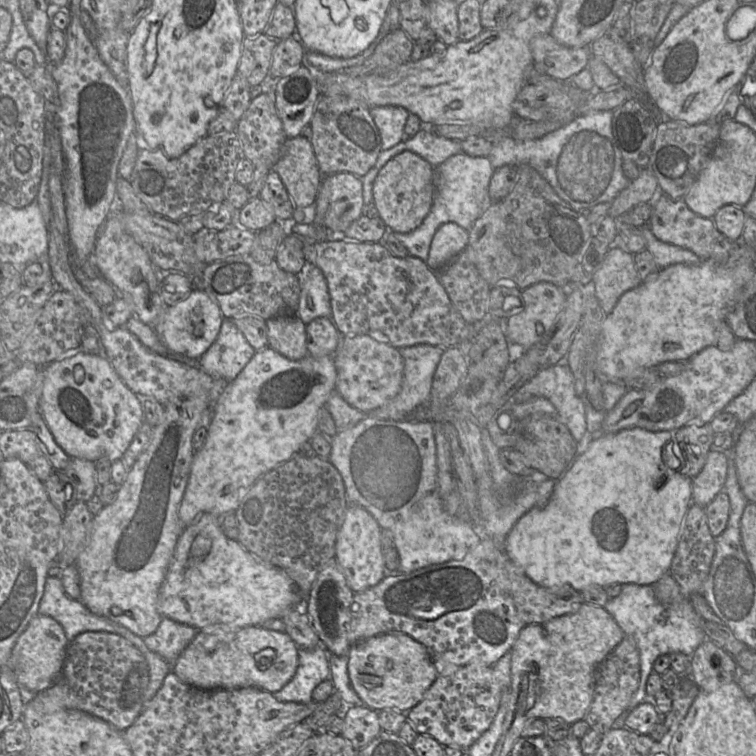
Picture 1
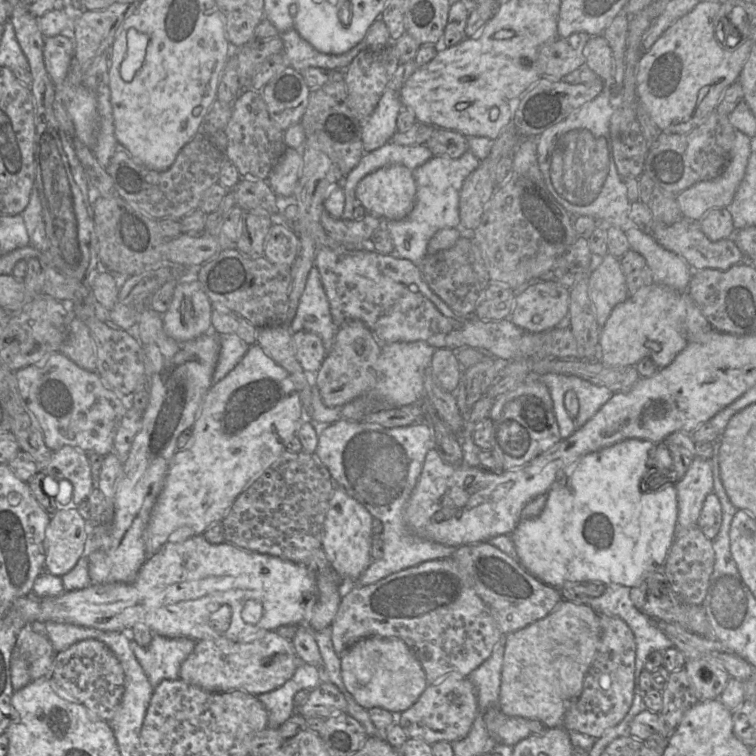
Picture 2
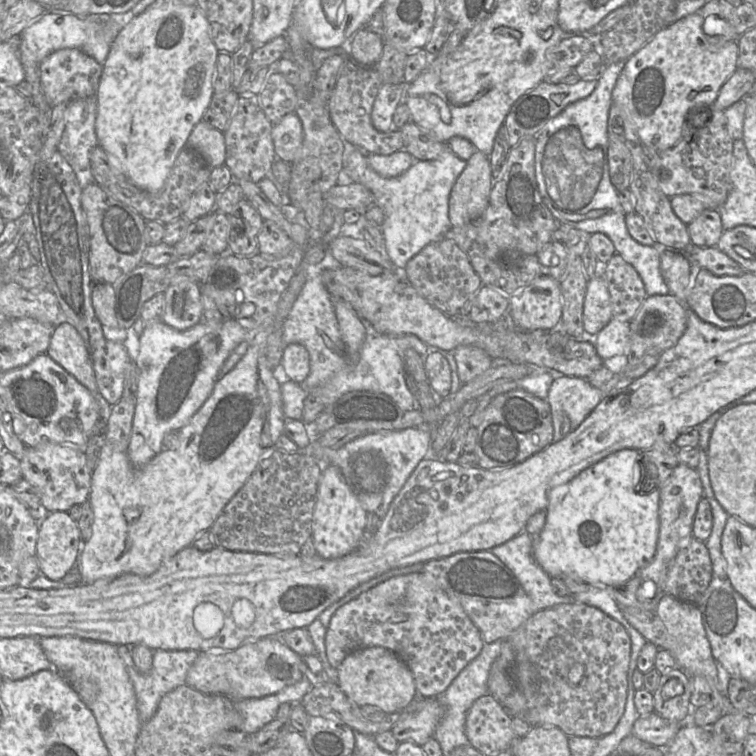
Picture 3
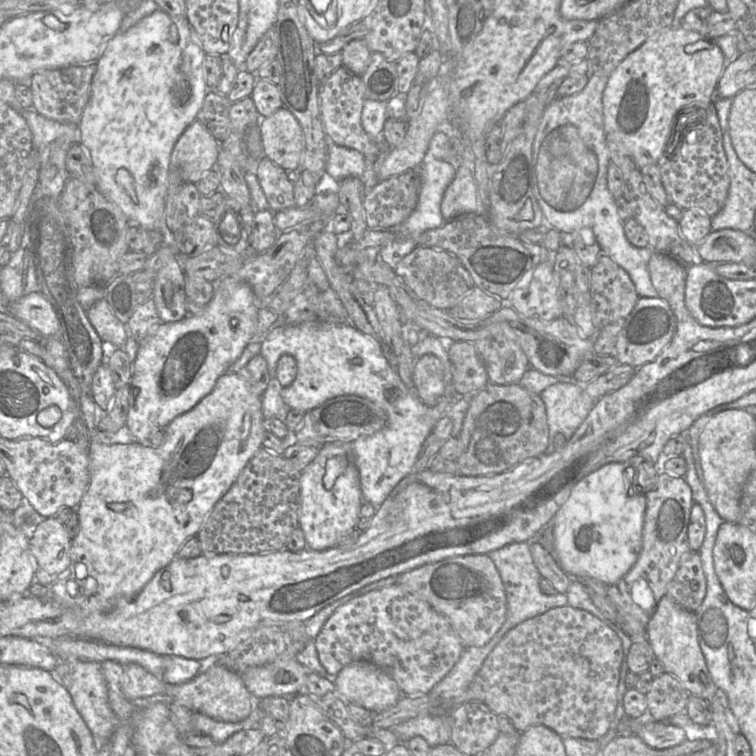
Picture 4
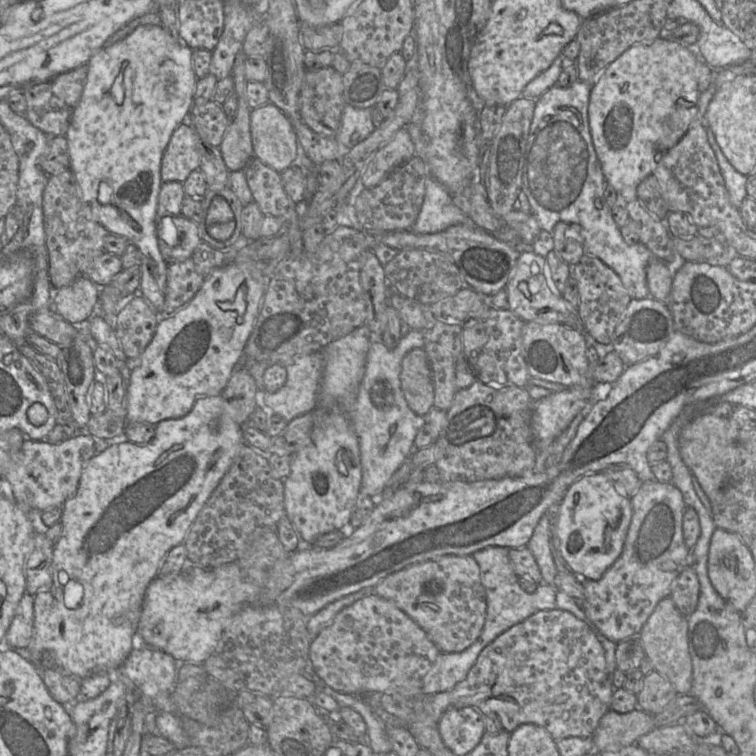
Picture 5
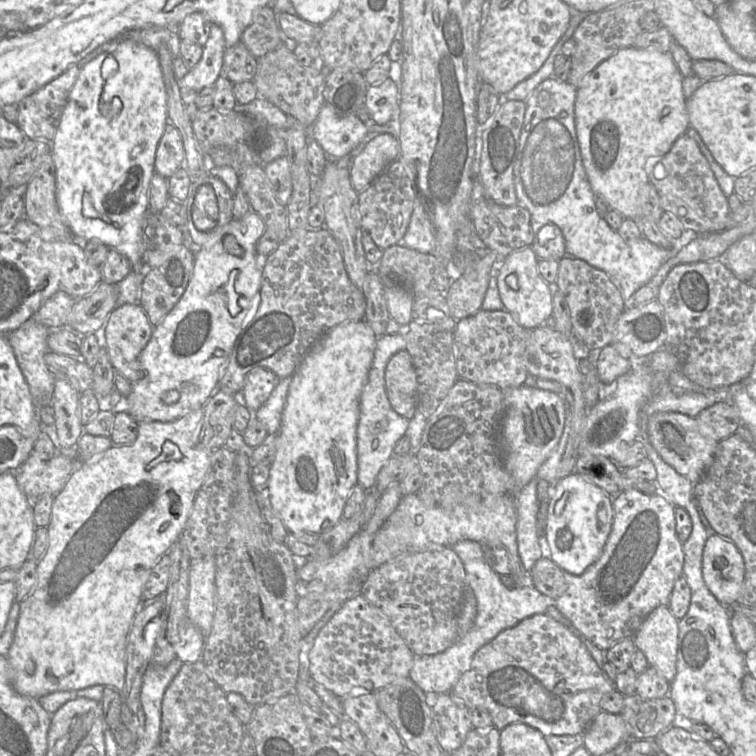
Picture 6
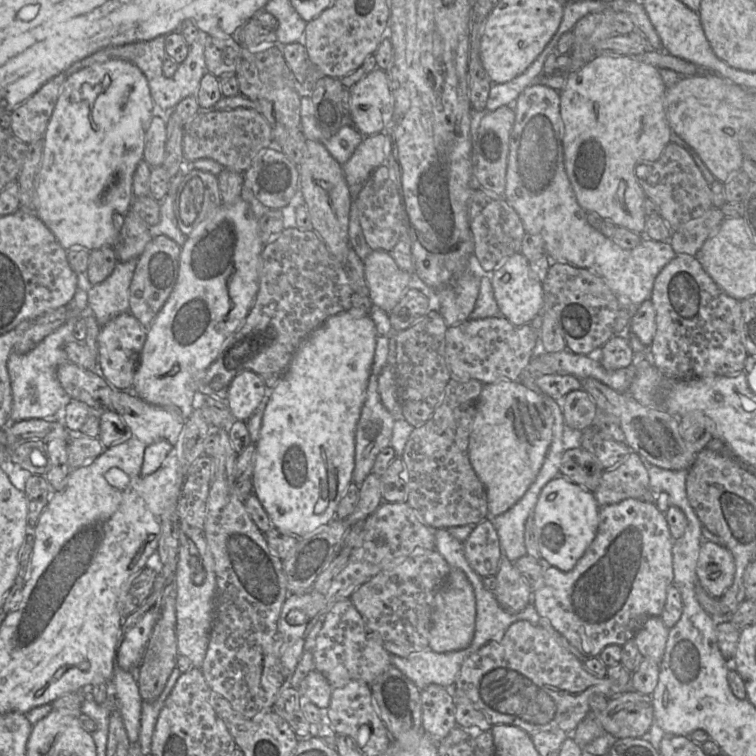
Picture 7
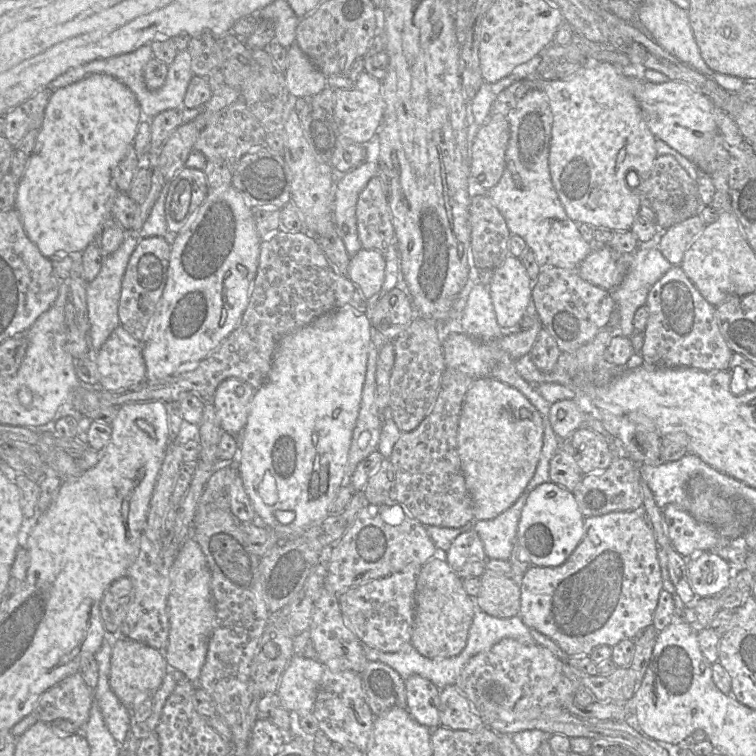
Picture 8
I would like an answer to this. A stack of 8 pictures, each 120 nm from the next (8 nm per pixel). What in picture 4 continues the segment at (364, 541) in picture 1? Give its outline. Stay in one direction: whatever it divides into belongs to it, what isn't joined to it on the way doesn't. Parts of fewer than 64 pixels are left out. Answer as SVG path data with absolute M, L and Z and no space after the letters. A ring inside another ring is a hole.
M352 443L323 445L318 455L301 471L298 520L307 547L322 551L336 546L343 537L356 529L362 503Z

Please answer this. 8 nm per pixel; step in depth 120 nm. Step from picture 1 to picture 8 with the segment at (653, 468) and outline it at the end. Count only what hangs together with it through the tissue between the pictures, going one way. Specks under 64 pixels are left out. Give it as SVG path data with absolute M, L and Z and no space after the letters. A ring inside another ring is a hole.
M551 481L534 488L522 509L516 545L528 557L531 566L556 567L571 555L584 535L584 520L572 493Z

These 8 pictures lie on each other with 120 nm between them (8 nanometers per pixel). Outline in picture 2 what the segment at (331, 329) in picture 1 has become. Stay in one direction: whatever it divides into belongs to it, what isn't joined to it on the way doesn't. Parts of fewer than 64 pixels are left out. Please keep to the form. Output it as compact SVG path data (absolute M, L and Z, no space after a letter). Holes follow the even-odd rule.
M309 331L294 333L292 347L298 362L306 373L316 373L327 355L321 338Z

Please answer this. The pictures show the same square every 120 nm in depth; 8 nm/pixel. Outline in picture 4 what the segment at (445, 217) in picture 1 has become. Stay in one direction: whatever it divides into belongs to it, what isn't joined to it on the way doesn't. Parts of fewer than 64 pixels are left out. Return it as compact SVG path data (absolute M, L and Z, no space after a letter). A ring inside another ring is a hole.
M329 141L325 171L337 181L347 177L363 179L367 175L367 160L357 150ZM444 160L423 161L419 167L421 175L421 187L417 206L410 216L401 224L391 228L381 228L381 230L394 231L395 239L382 245L378 252L379 260L391 268L395 268L397 263L417 246L418 237L425 231L443 226L445 220L441 213L441 202L447 187L450 185L456 174L456 167Z

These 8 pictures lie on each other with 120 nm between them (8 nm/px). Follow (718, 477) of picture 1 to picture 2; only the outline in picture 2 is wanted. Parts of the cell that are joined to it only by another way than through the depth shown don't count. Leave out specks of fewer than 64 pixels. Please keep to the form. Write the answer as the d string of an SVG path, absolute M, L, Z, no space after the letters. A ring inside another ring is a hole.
M695 457L684 477L675 485L678 516L675 537L680 530L696 525L706 497L713 492L710 459Z

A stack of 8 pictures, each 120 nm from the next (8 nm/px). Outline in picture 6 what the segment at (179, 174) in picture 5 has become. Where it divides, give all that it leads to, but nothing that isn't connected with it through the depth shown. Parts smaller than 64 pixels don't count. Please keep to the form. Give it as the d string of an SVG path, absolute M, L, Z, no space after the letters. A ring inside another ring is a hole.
M167 123L156 150L155 172L168 179L183 166L184 159L181 134L172 123Z

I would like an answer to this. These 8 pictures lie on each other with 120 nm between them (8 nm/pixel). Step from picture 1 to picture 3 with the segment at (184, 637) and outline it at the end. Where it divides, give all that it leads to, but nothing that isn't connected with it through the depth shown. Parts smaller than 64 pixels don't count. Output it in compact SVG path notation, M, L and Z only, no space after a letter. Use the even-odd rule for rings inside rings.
M118 646L118 654L123 660L130 680L133 684L137 709L141 723L146 723L156 712L161 698L175 688L186 684L187 672L199 655L196 650L152 650L152 666L147 673L141 673L135 667L131 646Z

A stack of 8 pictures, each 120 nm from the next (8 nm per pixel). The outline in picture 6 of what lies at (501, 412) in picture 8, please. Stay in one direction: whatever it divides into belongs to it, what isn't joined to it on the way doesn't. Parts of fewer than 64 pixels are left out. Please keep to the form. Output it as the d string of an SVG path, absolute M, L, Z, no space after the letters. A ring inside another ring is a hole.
M522 385L503 390L505 416L499 447L515 489L521 489L536 477L538 469L557 445L565 425L566 403L563 396L536 387Z

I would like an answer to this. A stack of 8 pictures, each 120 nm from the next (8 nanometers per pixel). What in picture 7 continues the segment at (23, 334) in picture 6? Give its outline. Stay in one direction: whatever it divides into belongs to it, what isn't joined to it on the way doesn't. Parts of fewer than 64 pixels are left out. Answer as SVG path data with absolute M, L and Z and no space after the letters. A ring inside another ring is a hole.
M80 274L79 284L72 300L66 305L69 312L69 319L44 338L35 348L26 354L12 352L9 356L7 368L10 377L12 390L12 407L10 412L10 423L16 423L30 419L52 419L61 420L61 412L71 401L63 387L61 386L56 370L58 366L69 362L65 352L65 345L73 339L73 330L77 317L84 318L88 315L88 289L92 285L88 282L86 274ZM34 385L37 390L37 400L31 401L28 396L27 386Z

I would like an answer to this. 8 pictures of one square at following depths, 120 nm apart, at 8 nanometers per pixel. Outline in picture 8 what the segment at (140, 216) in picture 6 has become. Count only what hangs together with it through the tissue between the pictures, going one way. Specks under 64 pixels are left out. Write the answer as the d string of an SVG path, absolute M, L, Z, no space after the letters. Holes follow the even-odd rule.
M106 74L90 75L81 81L70 84L70 85L63 87L63 88L59 88L52 93L52 95L48 101L48 104L45 108L43 122L42 122L42 125L41 125L39 131L38 131L38 136L37 136L34 150L33 150L32 155L30 157L30 160L26 166L26 169L24 171L23 176L18 181L18 190L17 190L17 194L16 194L15 206L14 206L14 208L18 211L18 213L21 217L21 220L22 220L22 223L23 223L23 226L24 226L24 229L25 229L25 232L26 232L28 238L38 247L38 249L40 250L42 255L44 255L47 258L52 258L52 256L55 256L58 254L81 254L91 243L93 243L95 238L99 235L103 222L108 217L110 217L110 206L111 206L111 202L112 202L112 193L115 190L117 190L114 187L113 182L112 182L112 171L116 167L116 165L126 155L128 149L130 147L133 147L133 141L134 141L138 126L142 120L143 120L143 115L142 115L141 108L140 108L140 105L138 103L138 100L137 100L135 94L127 86L125 86L121 81L117 80L116 78L114 78L112 76L106 75Z

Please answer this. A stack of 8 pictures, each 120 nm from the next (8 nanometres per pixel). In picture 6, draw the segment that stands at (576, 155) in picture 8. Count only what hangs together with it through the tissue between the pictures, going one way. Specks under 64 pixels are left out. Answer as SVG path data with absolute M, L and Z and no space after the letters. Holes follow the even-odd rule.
M625 47L602 61L583 78L577 87L574 107L581 159L595 195L606 200L610 208L624 218L635 221L642 237L659 247L673 248L675 255L680 249L680 240L668 239L661 231L658 221L644 214L642 189L649 182L645 172L646 161L652 157L664 156L690 127L682 81L683 76L668 52Z

